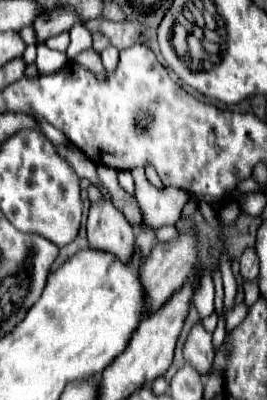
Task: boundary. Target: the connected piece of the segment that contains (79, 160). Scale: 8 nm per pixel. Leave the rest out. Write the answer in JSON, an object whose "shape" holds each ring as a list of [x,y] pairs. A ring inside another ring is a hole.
{"shape":[[[54,146],[54,148],[58,148],[58,154],[64,156],[64,160],[70,164],[70,168],[74,168],[74,172],[78,174],[80,180],[84,180],[84,178],[90,180],[90,182],[102,192],[104,198],[112,200],[108,188],[104,188],[104,184],[98,180],[98,172],[96,172],[94,162],[86,160],[86,156],[82,156],[82,152],[78,152],[78,150],[68,150],[68,148],[64,148],[64,146]]]}

